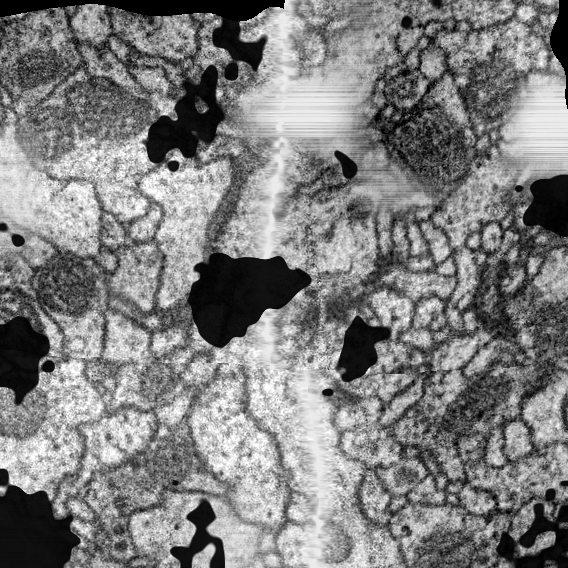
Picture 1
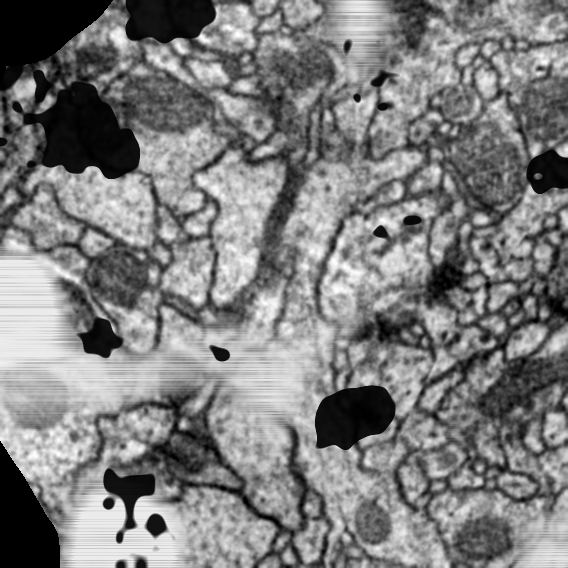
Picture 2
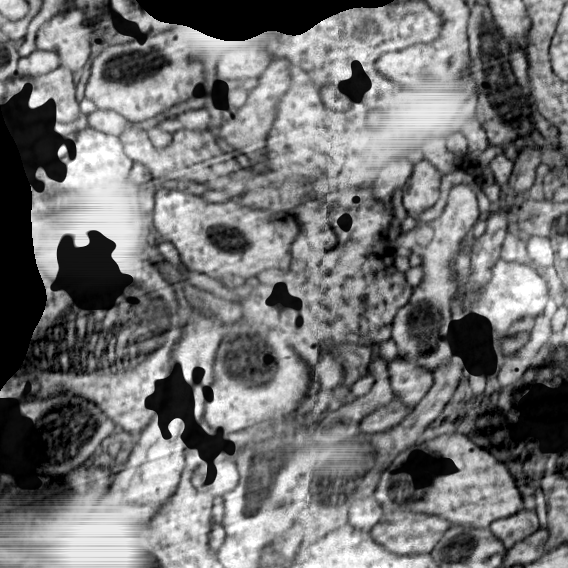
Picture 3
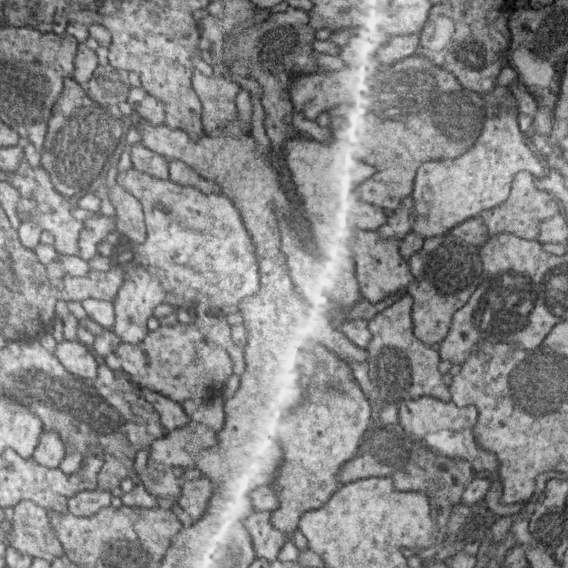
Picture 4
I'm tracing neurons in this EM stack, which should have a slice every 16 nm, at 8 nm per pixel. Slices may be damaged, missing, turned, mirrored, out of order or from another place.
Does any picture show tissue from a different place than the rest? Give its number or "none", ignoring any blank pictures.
3

